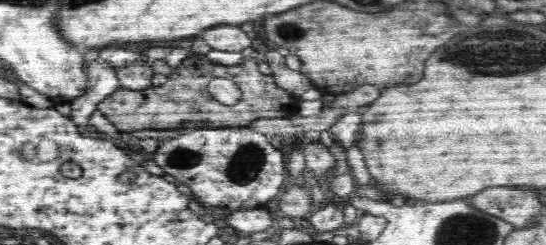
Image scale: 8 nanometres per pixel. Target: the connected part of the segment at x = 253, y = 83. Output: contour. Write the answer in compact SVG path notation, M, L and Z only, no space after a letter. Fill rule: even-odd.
M191 55L183 59L176 70L168 75L167 82L141 91L119 88L98 105L99 111L115 125L119 132L133 133L142 129L170 130L187 122L201 122L205 128L245 126L259 118L292 116L297 113L300 101L287 90L277 86L272 75L259 72L253 58L237 65L225 66ZM216 77L231 79L241 89L242 98L235 105L224 105L207 92L207 85Z

